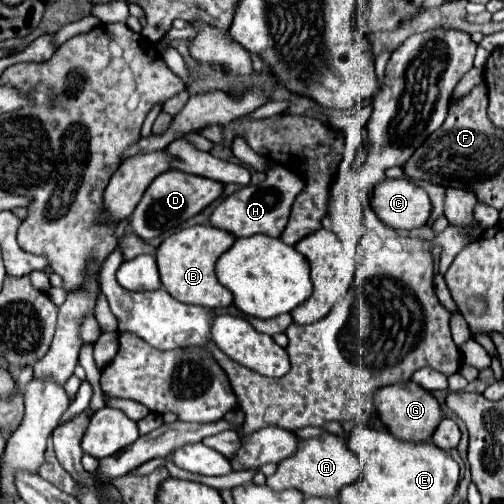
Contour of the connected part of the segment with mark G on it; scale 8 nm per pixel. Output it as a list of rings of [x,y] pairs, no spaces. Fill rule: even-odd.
[[[412,381],[408,385],[388,385],[388,389],[380,389],[380,397],[376,397],[376,409],[380,409],[378,415],[382,423],[396,439],[414,441],[414,443],[430,441],[438,423],[444,417],[436,397],[426,389],[420,389],[420,385]]]

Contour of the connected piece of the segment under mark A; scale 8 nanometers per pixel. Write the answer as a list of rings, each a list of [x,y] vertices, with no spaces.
[[[324,433],[322,437],[308,439],[300,443],[300,449],[278,463],[278,471],[266,479],[266,485],[274,491],[284,491],[284,489],[298,489],[304,493],[304,497],[330,497],[336,499],[340,489],[344,485],[350,485],[358,481],[362,475],[362,465],[358,457],[348,449],[346,439]]]

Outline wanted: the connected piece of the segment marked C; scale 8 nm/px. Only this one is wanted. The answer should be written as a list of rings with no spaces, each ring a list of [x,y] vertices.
[[[382,179],[372,187],[370,203],[374,213],[382,223],[392,229],[418,229],[430,219],[430,199],[412,181],[400,179]]]

